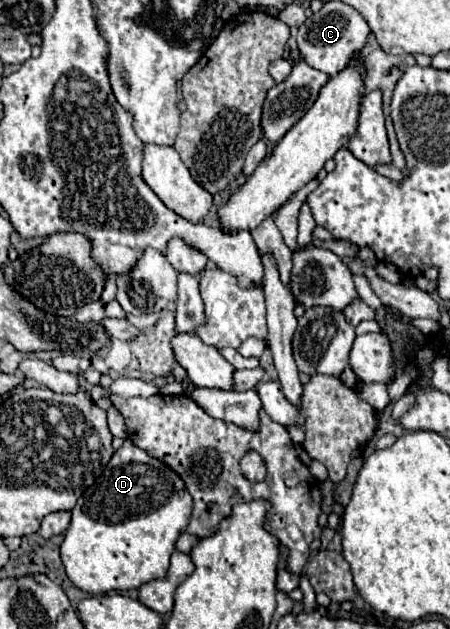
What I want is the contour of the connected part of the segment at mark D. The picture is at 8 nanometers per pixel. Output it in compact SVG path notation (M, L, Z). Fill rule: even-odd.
M126 438L122 448L116 450L112 460L106 464L102 476L80 496L78 504L72 510L72 522L60 546L68 578L80 590L90 594L132 590L150 580L164 578L170 566L170 554L174 552L180 532L188 526L190 514L192 496L184 488L184 480L180 480L180 476L176 476L176 472L172 472L172 468L168 468L164 462L158 462L154 456Z

